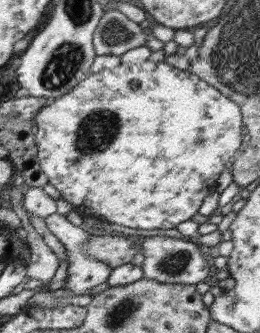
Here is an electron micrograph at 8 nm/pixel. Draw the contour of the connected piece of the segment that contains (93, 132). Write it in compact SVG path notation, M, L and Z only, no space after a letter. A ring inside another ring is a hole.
M163 61L147 62L143 64L119 63L111 70L87 75L73 90L67 94L49 101L47 106L40 108L34 114L36 146L36 159L42 174L47 178L47 183L59 191L61 199L64 199L72 210L81 216L99 219L114 225L125 226L131 229L175 229L179 223L189 220L197 214L203 199L216 192L216 182L223 172L225 162L235 154L235 150L241 146L241 133L243 132L242 116L237 103L222 95L216 88L202 81L198 76L188 70L179 70L173 66L163 64Z

